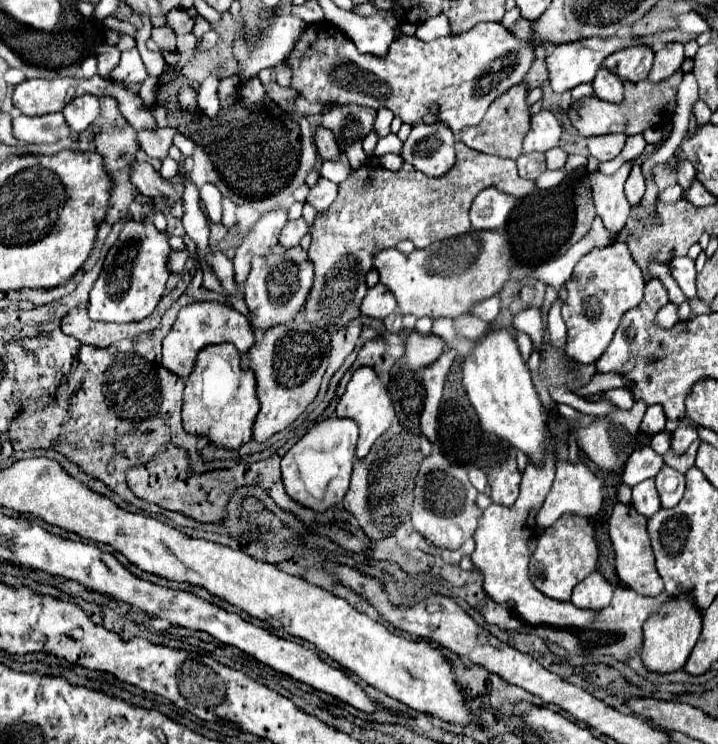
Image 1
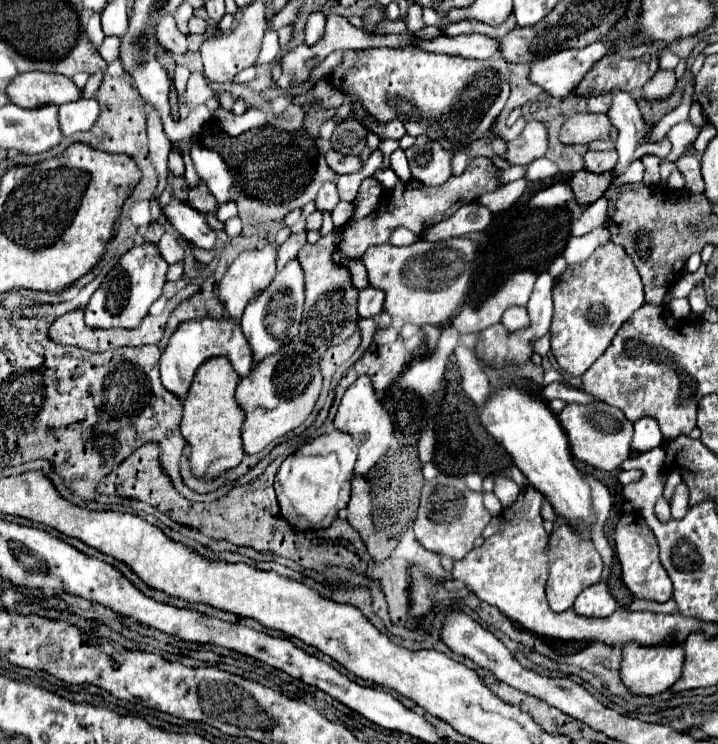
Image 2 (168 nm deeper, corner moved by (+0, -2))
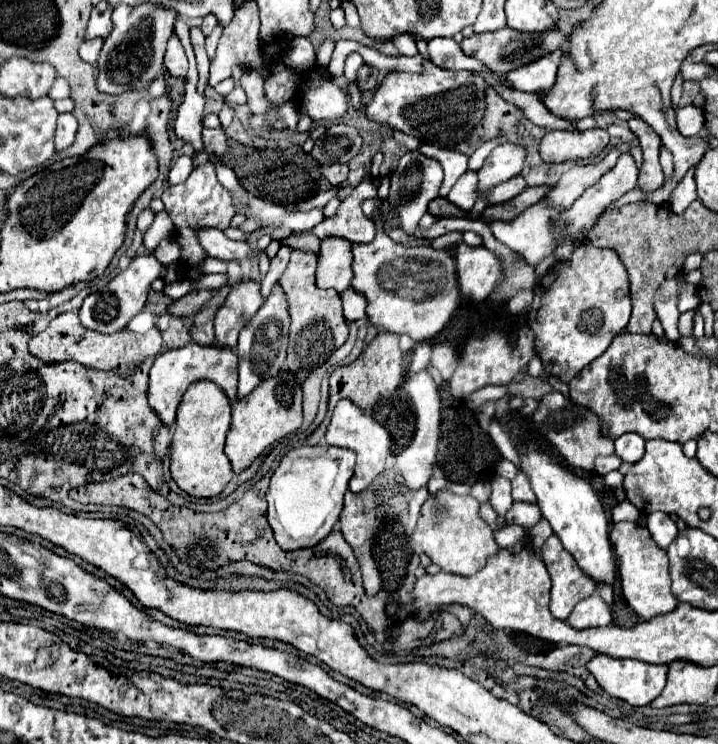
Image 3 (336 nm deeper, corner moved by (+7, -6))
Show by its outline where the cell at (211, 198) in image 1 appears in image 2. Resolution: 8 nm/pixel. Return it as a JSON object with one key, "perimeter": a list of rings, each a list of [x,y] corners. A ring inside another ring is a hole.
{"perimeter":[[[226,201],[226,203],[222,203],[222,205],[218,207],[216,219],[218,219],[218,221],[226,221],[226,219],[234,217],[236,213],[238,213],[238,211],[236,211],[236,203],[232,203],[232,201]]]}

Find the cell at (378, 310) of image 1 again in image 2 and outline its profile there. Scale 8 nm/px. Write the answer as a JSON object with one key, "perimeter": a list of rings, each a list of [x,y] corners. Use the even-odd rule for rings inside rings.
{"perimeter":[[[366,287],[360,291],[358,297],[358,315],[360,317],[376,317],[384,311],[384,291],[374,289],[374,287]]]}

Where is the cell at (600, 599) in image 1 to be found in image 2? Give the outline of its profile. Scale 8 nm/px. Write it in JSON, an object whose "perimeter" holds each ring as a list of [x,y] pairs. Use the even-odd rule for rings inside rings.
{"perimeter":[[[604,581],[586,587],[574,603],[574,611],[584,617],[608,617],[616,609],[616,599],[610,595]]]}

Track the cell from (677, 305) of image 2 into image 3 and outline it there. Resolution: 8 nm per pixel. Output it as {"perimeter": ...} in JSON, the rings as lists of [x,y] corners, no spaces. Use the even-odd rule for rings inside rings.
{"perimeter":[[[687,285],[681,289],[681,295],[679,295],[679,313],[685,313],[685,311],[693,311],[701,305],[699,301],[699,295],[697,295],[697,289],[695,285]]]}

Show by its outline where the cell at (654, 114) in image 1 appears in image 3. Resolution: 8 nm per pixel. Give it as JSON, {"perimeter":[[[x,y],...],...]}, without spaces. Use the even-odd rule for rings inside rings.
{"perimeter":[[[603,129],[589,131],[547,131],[539,143],[539,155],[545,163],[577,161],[587,157],[599,157],[609,145],[609,135]]]}

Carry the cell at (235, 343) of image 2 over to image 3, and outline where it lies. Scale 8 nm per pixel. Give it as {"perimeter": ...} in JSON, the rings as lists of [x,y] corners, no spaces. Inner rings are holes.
{"perimeter":[[[189,343],[181,349],[173,349],[167,353],[157,355],[153,367],[151,367],[151,375],[149,375],[149,407],[157,413],[157,417],[161,419],[163,425],[171,427],[175,421],[175,411],[183,399],[183,393],[187,391],[187,387],[195,381],[207,379],[213,381],[215,385],[219,385],[225,395],[229,397],[229,401],[235,399],[237,393],[237,355],[233,349],[221,349],[219,345],[213,347],[201,347],[197,343]]]}

